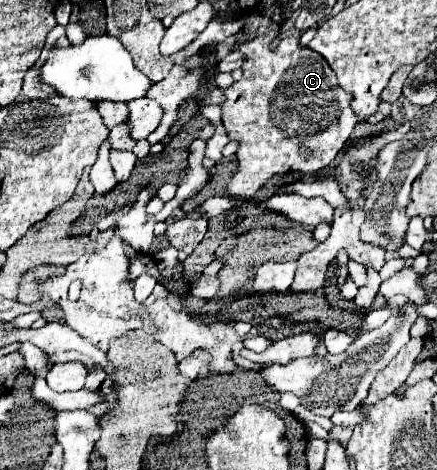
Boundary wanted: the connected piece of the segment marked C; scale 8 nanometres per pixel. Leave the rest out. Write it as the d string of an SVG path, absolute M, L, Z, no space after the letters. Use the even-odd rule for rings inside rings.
M259 35L257 39L243 43L239 49L245 55L243 77L223 90L225 95L223 125L225 125L229 139L239 141L239 145L241 145L237 151L239 171L231 179L227 193L233 197L239 197L239 199L251 199L255 195L255 191L273 175L283 175L289 171L315 173L315 171L331 165L331 161L339 155L339 151L349 141L353 127L357 123L357 115L349 107L351 95L339 87L335 73L327 65L327 61L307 47L299 49L297 37L281 39L279 45L275 49L271 49L267 45L267 35ZM293 117L299 119L301 125L293 125L291 129L287 129L289 127L287 121Z

